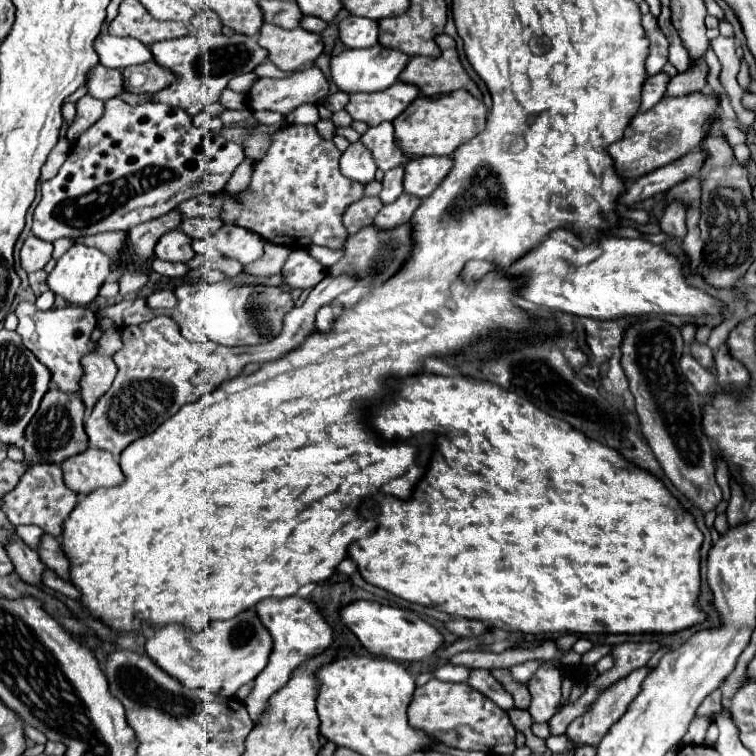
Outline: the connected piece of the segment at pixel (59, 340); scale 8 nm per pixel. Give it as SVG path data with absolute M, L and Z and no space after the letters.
M25 301L15 309L15 315L19 317L17 333L21 335L25 349L37 355L37 359L51 371L51 385L67 393L79 393L81 391L79 381L83 377L81 359L89 353L95 353L99 347L97 341L91 341L91 331L97 325L95 313L89 307L73 307L73 305L63 309L41 311Z

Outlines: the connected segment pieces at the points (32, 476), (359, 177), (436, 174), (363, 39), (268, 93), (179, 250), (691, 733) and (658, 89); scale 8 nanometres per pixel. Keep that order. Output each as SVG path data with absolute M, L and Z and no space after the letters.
M35 465L21 477L19 485L3 497L3 501L3 511L13 525L39 525L45 533L61 537L63 521L79 503L79 495L65 485L59 465Z
M361 141L351 143L341 155L341 173L353 181L369 183L375 179L375 171L377 165L373 161L373 155L369 149L365 149L365 145L361 145Z
M417 157L405 165L403 191L411 197L427 197L451 169L449 157Z
M349 15L339 23L339 39L345 47L371 47L377 43L377 21Z
M307 67L301 71L295 71L283 79L271 79L271 77L259 77L253 87L249 89L249 93L245 95L245 103L251 111L277 111L281 115L289 115L293 109L297 109L299 105L305 103L319 103L321 99L327 97L329 91L329 83L325 79L325 75L321 73L319 67Z
M175 229L175 231L169 231L165 233L157 247L155 247L155 255L161 259L161 261L169 261L169 263L187 263L195 257L195 251L191 247L191 239Z
M709 716L695 717L688 728L687 733L682 739L683 742L692 745L701 745L704 743L709 724Z
M665 71L649 77L643 85L643 101L641 101L641 109L639 111L647 111L651 109L657 101L661 101L665 97L665 89L669 83L669 75Z

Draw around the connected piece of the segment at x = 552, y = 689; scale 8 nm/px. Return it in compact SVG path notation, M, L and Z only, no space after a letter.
M541 661L537 673L529 679L527 689L531 693L529 713L535 723L549 721L561 707L561 679L563 671L557 661Z

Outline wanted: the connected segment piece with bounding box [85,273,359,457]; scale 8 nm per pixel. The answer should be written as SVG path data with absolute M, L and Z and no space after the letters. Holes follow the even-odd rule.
M327 273L325 279L309 293L309 297L305 299L305 303L301 307L295 307L293 311L289 311L285 315L285 325L283 325L281 335L275 337L273 341L265 343L265 345L225 347L225 345L217 345L217 343L211 343L211 341L193 343L193 341L187 341L181 335L177 323L171 317L165 317L165 315L163 317L155 317L155 319L151 319L147 323L141 323L141 325L135 325L135 327L133 325L123 327L123 335L121 335L123 349L113 355L113 361L115 361L119 373L117 373L111 389L97 401L97 405L91 411L91 417L85 423L85 433L89 433L89 445L91 447L97 447L97 449L105 449L105 451L113 453L115 457L119 457L121 451L127 445L131 445L139 437L145 437L145 435L153 433L165 419L169 419L171 415L175 415L185 403L197 401L201 395L217 389L217 385L221 385L221 381L227 381L227 379L237 377L247 363L259 363L259 365L263 365L263 363L273 361L273 359L279 359L285 353L289 353L295 347L299 347L315 331L315 313L317 313L317 309L323 307L323 305L331 305L337 295L347 293L357 283L359 283L359 277L353 277L353 273L343 273L341 277L333 277L331 273ZM199 373L205 373L205 383L199 383L197 385L195 383L195 377Z

